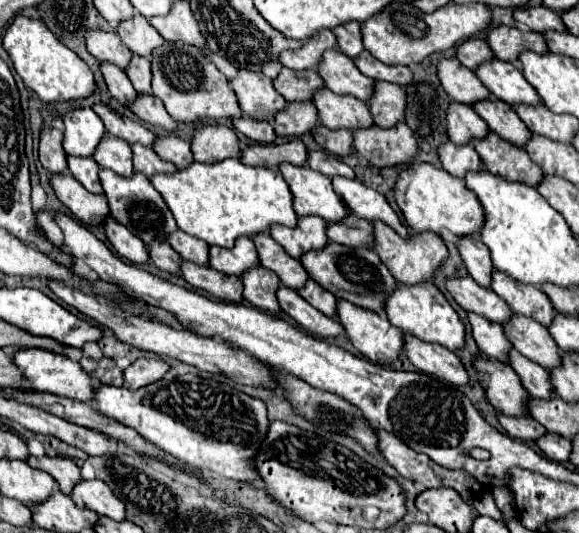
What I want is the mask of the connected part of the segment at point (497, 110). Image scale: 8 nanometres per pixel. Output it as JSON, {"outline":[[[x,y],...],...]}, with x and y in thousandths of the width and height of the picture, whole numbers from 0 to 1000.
{"outline":[[[834,188],[817,195],[817,203],[824,203],[827,218],[845,233],[845,240],[869,263],[876,263],[879,270],[893,274],[893,278],[907,278],[910,266],[917,263],[917,248],[914,240],[903,233],[903,225],[896,225],[896,214],[872,191],[865,188]]]}

